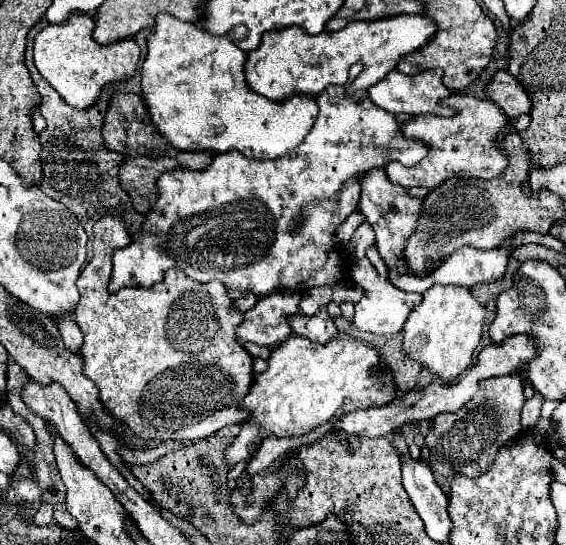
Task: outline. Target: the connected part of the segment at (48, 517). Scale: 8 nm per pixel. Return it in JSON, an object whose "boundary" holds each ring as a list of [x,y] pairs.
{"boundary":[[[42,504],[38,508],[38,512],[34,516],[30,516],[28,520],[30,520],[30,524],[38,524],[38,526],[52,522],[52,506],[50,504]]]}

